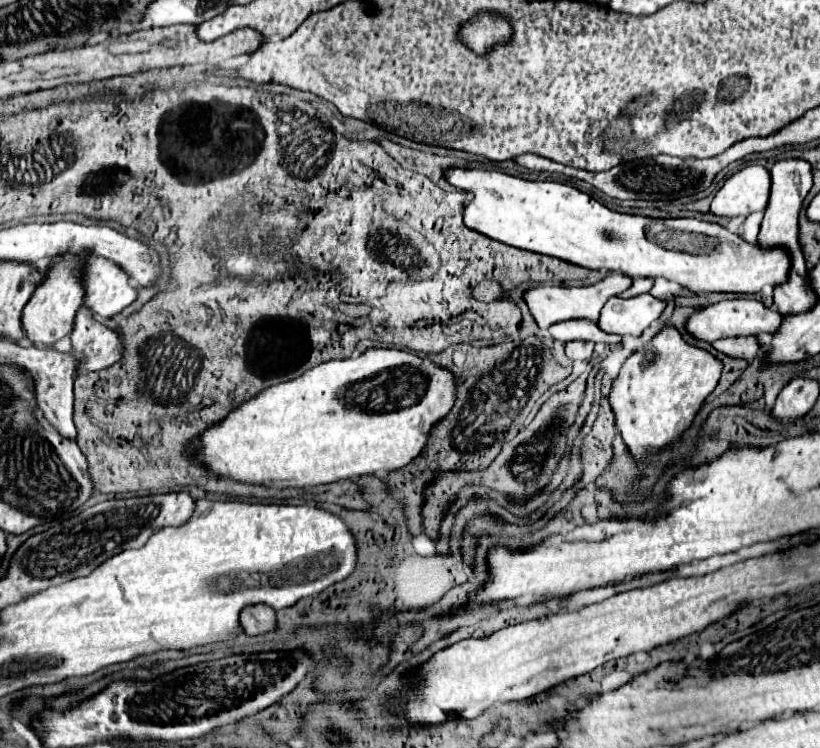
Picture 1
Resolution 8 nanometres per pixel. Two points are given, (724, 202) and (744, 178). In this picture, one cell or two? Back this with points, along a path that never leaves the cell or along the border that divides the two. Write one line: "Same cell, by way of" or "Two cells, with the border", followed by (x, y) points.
Same cell, by way of (735, 189)

